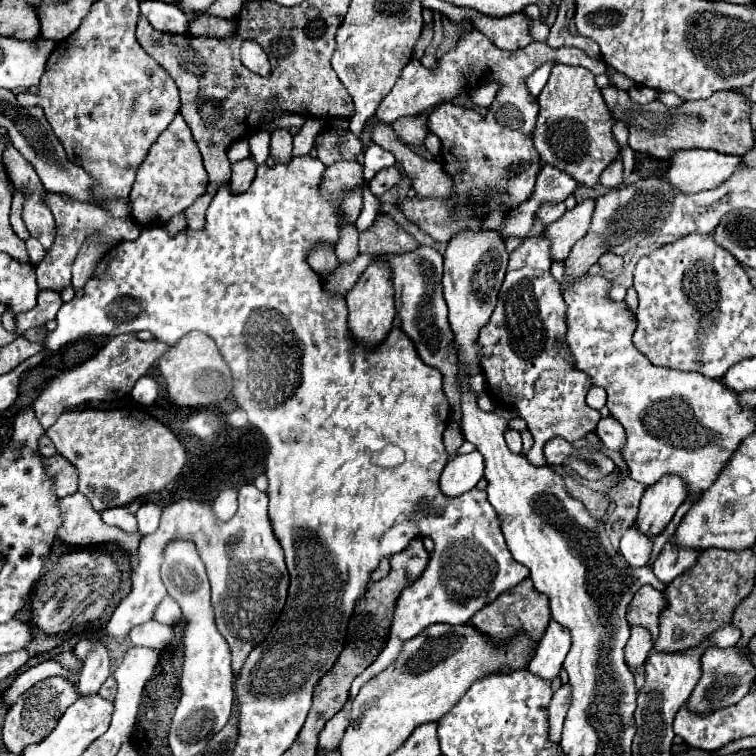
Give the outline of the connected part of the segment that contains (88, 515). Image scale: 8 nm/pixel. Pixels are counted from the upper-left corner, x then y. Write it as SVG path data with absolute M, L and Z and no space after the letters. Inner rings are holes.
M76 492L60 500L60 508L64 512L64 524L58 530L58 536L72 546L96 546L108 540L118 542L128 556L138 550L140 534L126 534L114 526L102 522L100 514L92 508L84 494Z

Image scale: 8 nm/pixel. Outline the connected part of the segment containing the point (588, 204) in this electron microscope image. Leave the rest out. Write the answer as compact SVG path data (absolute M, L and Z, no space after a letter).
M588 198L582 204L576 204L572 210L566 210L562 218L546 228L546 236L552 242L552 260L568 258L568 250L572 250L572 246L588 232L592 206L596 206L596 200Z

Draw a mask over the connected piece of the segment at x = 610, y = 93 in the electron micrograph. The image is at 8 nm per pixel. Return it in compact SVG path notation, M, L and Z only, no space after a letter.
M608 86L602 96L616 120L624 120L630 128L630 148L636 152L646 152L656 158L670 158L676 150L690 148L710 148L722 154L744 156L754 146L754 132L750 126L752 102L742 92L716 92L706 100L682 102L676 108L664 106L654 100L646 106L632 104L626 90Z

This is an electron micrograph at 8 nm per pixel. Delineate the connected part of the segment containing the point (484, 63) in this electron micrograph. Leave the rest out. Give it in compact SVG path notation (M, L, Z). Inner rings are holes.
M470 26L462 32L458 44L450 52L446 52L436 62L434 68L426 68L418 62L418 58L412 58L412 62L404 68L392 92L380 102L376 116L386 124L392 124L402 116L424 114L436 106L428 114L426 124L428 130L436 134L442 142L442 160L444 160L442 168L448 174L458 176L454 178L454 192L446 200L420 198L420 196L398 200L398 208L402 208L404 214L410 220L414 220L424 232L428 232L434 240L448 242L456 232L464 228L480 230L482 228L480 216L496 210L498 206L514 208L506 224L500 228L500 234L504 238L506 236L524 238L528 236L528 230L534 222L534 212L542 202L566 200L566 196L570 196L578 188L578 182L570 178L566 172L556 170L554 166L548 164L542 168L540 156L532 146L530 134L536 124L538 102L532 94L528 94L526 78L546 62L584 66L594 76L604 74L606 70L602 58L590 58L582 50L566 46L552 50L546 42L530 42L526 48L506 52L494 46L480 30ZM486 84L498 84L498 94L494 102L488 106L484 118L472 108L462 108L448 102L460 94L472 94L474 90ZM534 184L536 190L532 194ZM524 198L528 200L524 202Z

